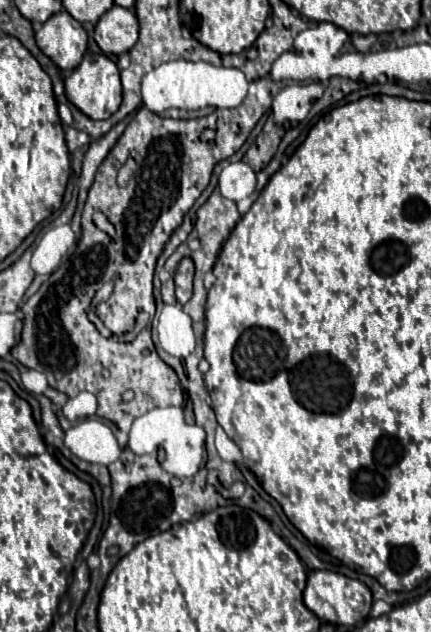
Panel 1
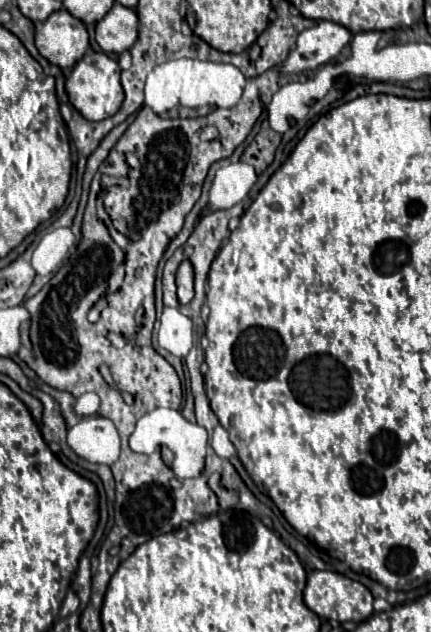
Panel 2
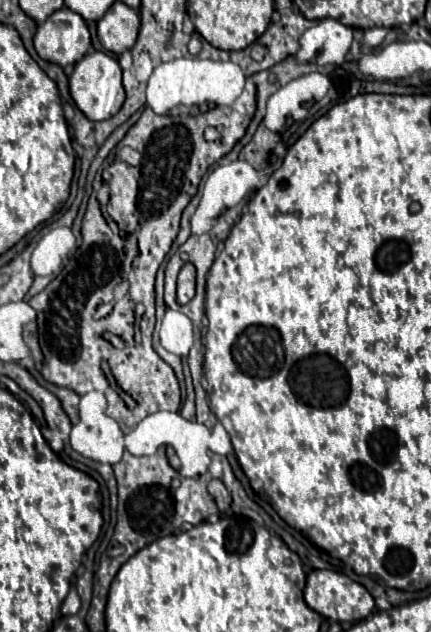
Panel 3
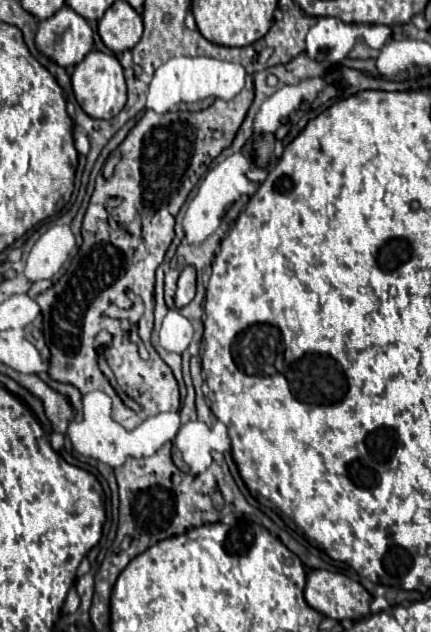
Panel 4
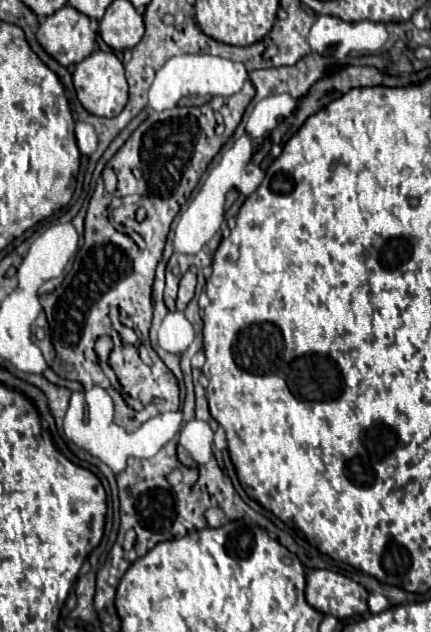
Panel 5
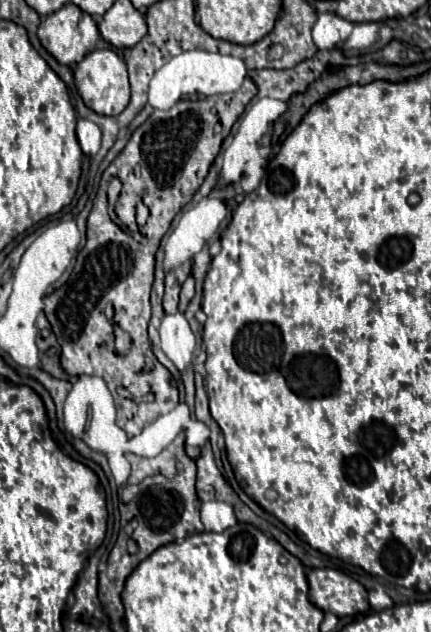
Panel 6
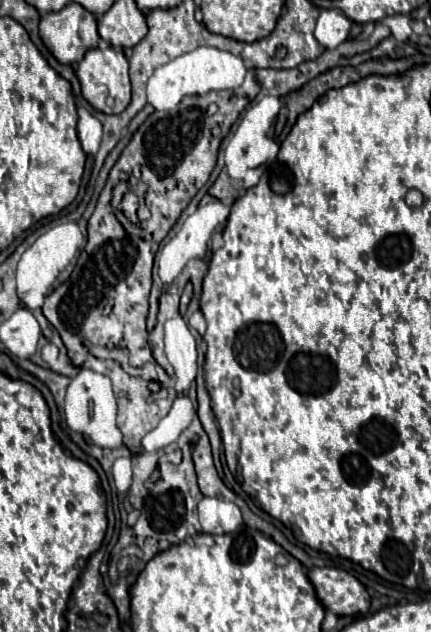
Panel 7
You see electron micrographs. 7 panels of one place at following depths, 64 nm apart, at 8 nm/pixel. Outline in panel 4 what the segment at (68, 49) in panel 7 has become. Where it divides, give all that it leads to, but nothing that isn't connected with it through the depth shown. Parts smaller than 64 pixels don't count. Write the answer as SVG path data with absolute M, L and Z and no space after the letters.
M64 6L54 16L40 22L36 46L50 60L66 68L78 64L92 50L94 34L86 18Z

